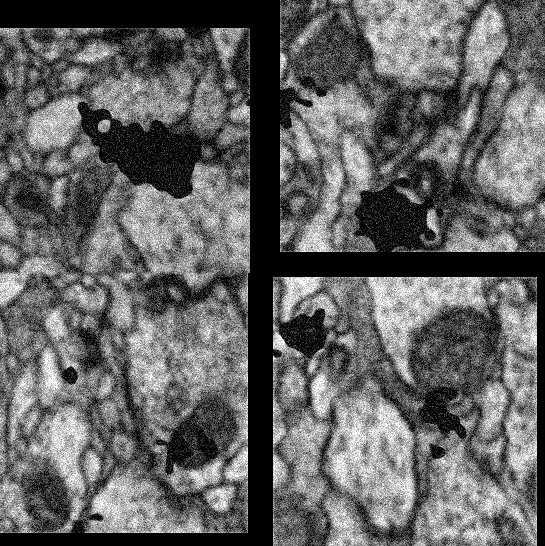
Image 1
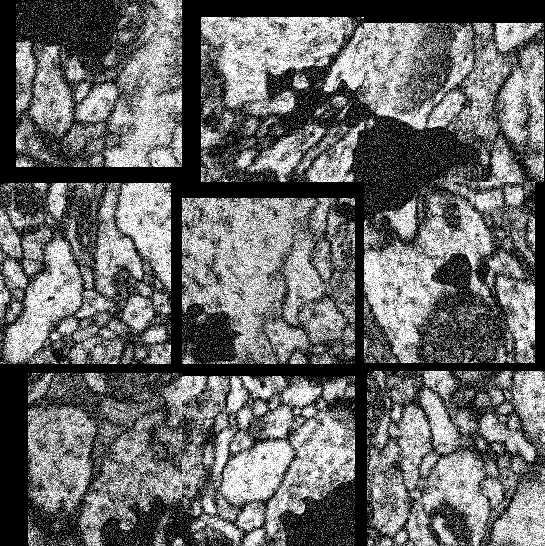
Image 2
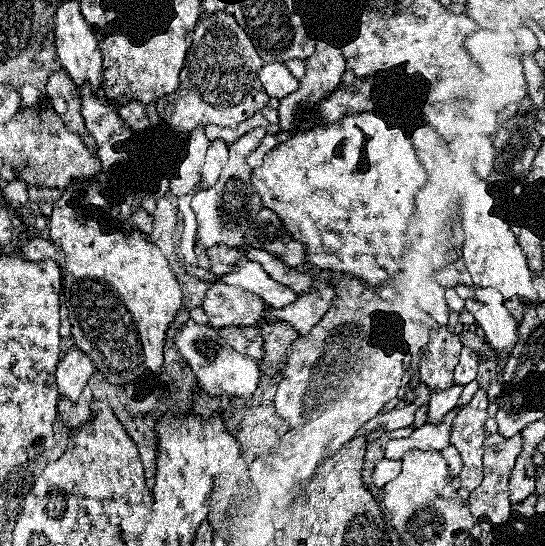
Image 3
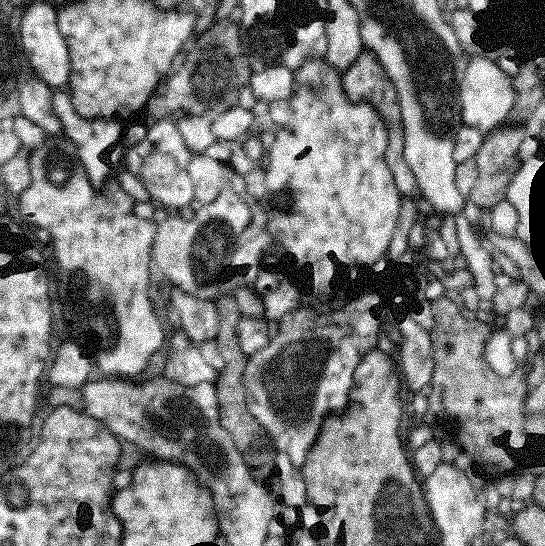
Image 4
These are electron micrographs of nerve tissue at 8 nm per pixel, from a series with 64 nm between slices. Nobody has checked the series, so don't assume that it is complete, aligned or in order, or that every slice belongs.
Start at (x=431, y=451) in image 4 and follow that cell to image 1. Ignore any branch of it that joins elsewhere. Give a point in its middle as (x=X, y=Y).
(x=92, y=464)

